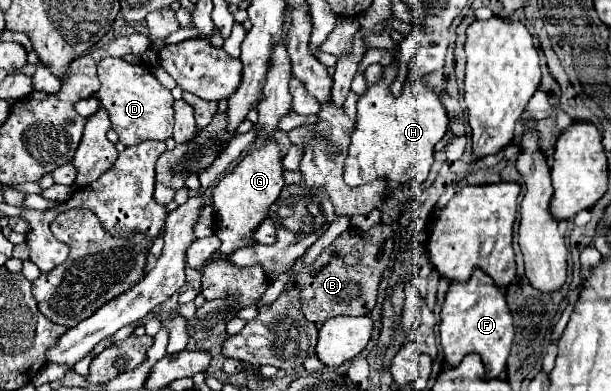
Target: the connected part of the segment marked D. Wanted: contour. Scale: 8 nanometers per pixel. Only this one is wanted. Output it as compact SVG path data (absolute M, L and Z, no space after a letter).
M103 58L97 66L101 88L99 104L109 112L113 130L125 146L141 144L145 140L165 142L173 136L173 96L163 88L145 64L129 64L121 58Z

